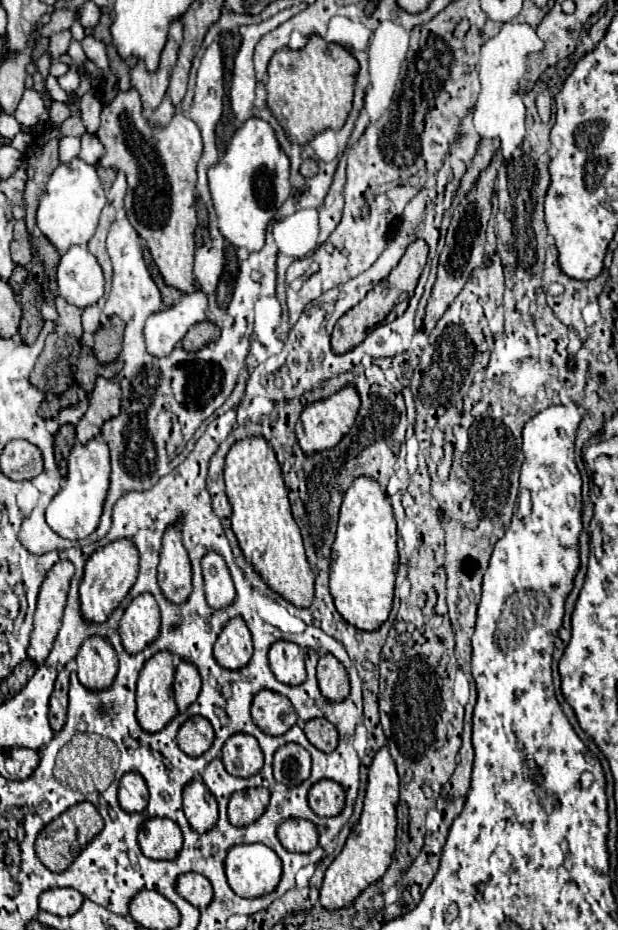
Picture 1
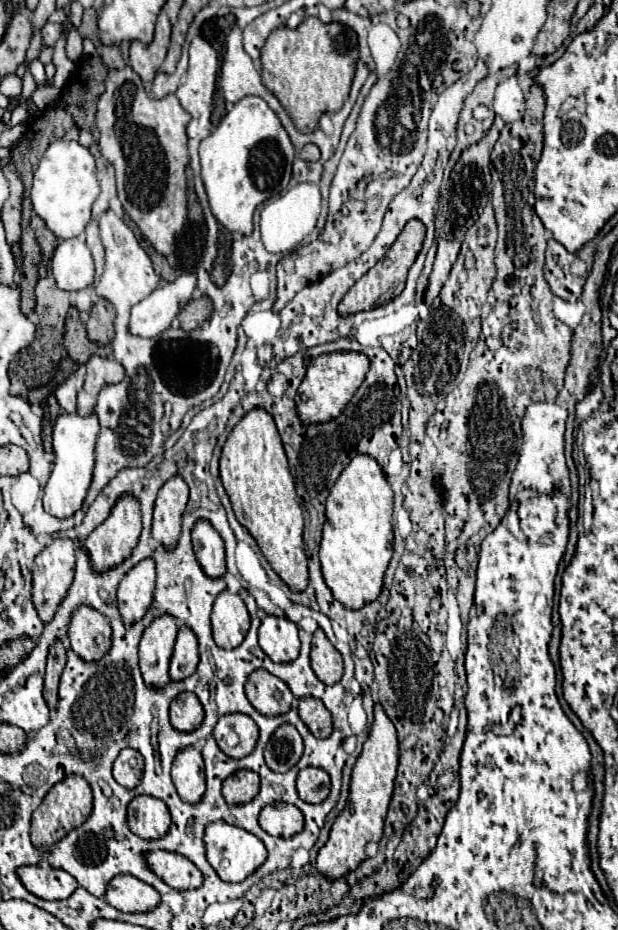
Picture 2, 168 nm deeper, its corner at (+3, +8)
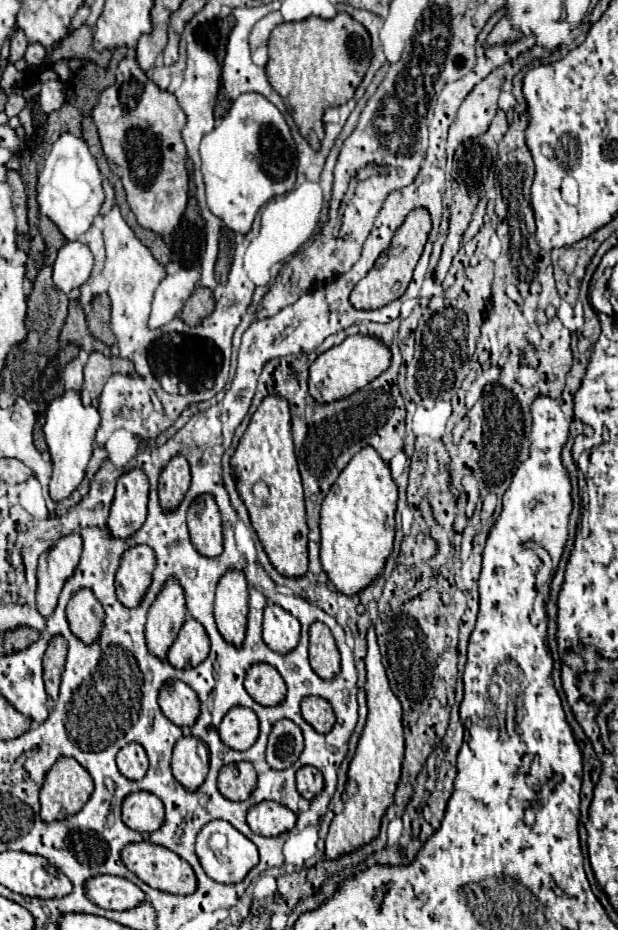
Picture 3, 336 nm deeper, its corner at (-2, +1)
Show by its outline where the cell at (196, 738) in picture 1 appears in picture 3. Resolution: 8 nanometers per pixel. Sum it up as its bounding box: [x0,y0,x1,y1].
[160,681,200,729]

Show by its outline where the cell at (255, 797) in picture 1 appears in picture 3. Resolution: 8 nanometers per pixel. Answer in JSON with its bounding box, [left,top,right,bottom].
[218,763,258,801]

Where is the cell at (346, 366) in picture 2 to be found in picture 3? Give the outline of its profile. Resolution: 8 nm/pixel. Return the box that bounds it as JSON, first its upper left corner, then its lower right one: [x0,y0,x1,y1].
[308,335,390,403]

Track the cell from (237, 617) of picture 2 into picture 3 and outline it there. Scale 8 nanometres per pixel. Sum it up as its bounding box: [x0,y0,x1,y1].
[214,571,248,647]

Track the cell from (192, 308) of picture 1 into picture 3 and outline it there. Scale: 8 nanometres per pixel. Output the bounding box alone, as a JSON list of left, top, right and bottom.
[148,269,200,329]

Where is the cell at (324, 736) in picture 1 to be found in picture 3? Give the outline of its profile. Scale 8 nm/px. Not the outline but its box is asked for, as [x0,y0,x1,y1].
[302,697,336,735]

